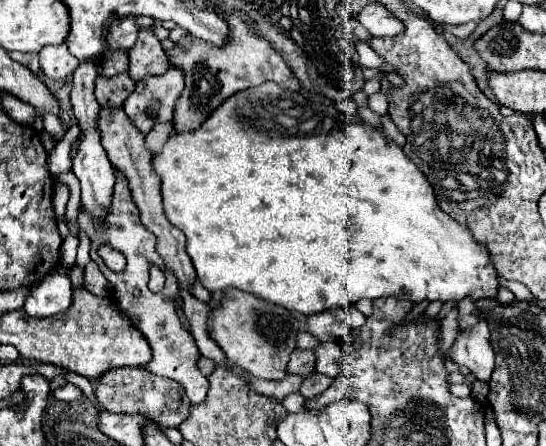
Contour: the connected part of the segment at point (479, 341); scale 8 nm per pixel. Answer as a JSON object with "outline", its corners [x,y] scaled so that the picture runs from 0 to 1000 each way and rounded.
{"outline":[[[883,709],[868,735],[839,740],[824,780],[824,803],[832,816],[857,825],[872,852],[897,852],[897,834],[905,830],[905,785],[894,762],[894,726]]]}

